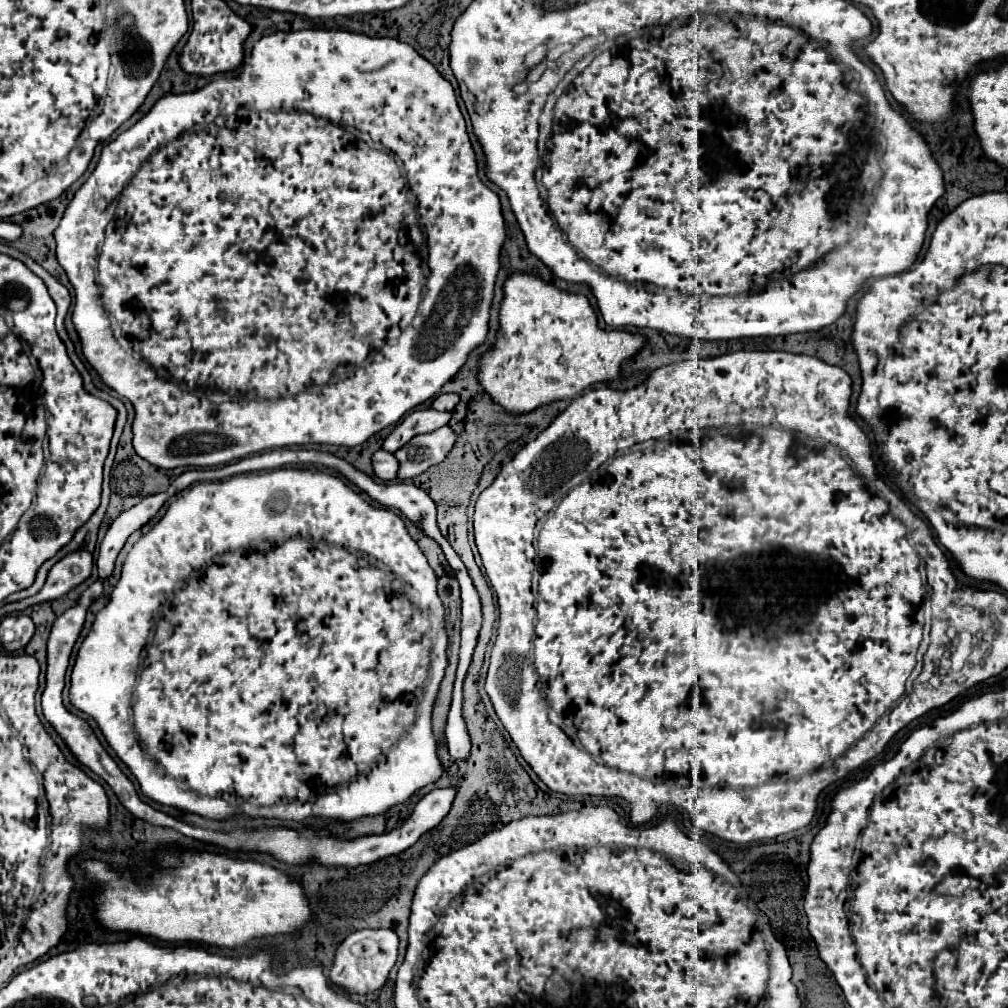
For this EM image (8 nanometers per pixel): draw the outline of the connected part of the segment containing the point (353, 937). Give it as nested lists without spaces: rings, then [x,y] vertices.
[[[357,930],[349,934],[337,948],[329,980],[341,988],[347,996],[365,996],[379,992],[389,976],[389,970],[397,960],[397,934],[393,930]]]

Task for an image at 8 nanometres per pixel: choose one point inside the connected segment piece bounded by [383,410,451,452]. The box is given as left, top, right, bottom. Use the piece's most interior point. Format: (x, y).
(421, 421)

